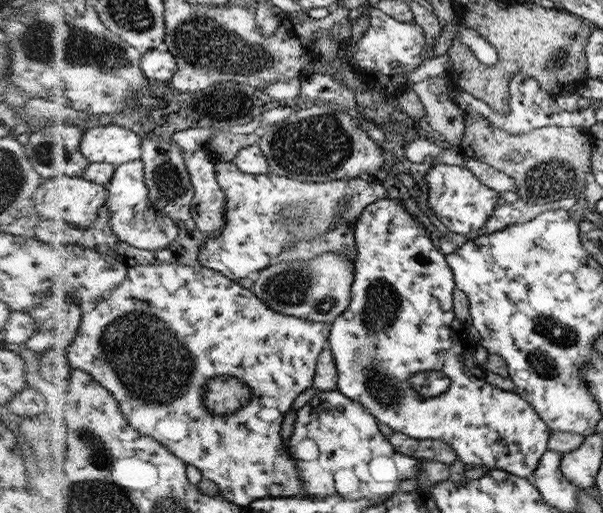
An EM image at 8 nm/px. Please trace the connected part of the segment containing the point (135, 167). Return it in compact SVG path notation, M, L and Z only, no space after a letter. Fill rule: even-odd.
M143 159L117 166L117 172L108 189L110 199L106 206L113 213L113 229L127 245L157 252L166 249L178 237L181 228L179 223L169 216L159 215L155 204L150 200L150 188Z

